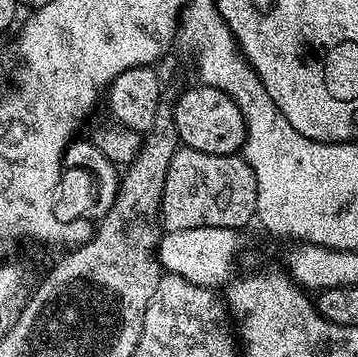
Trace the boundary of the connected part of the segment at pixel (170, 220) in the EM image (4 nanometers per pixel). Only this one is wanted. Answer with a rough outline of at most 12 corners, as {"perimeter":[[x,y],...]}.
{"perimeter":[[180,148],[163,189],[164,231],[256,217],[257,176],[239,154]]}

